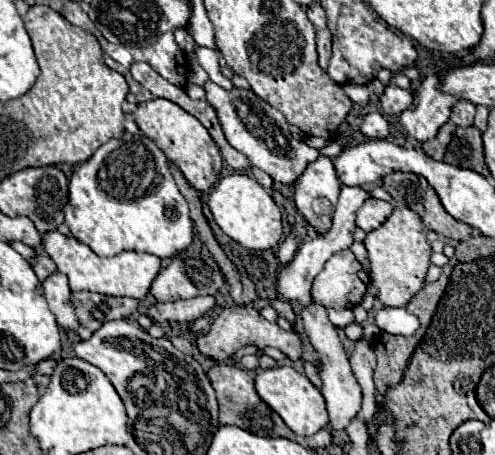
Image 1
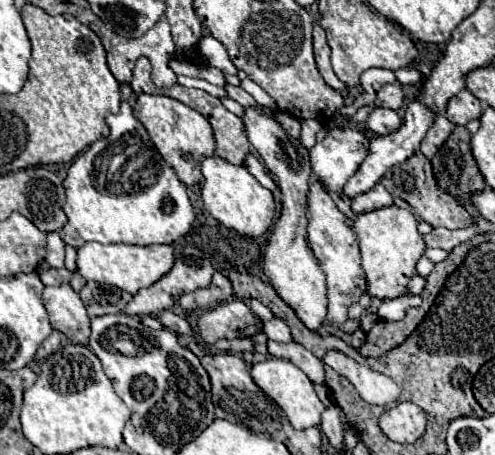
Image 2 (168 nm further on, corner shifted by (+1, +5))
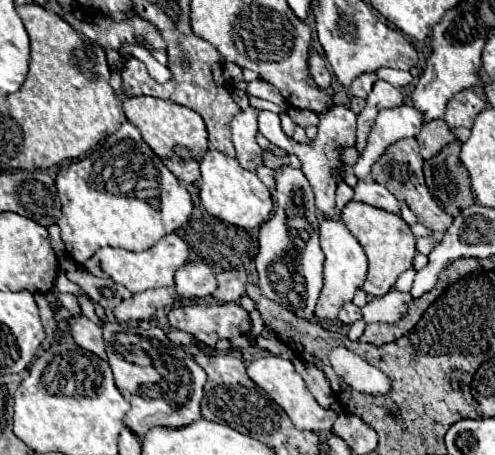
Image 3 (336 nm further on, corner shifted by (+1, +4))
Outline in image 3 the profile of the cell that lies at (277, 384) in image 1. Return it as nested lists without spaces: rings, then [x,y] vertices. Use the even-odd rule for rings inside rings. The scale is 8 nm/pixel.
[[[267,355],[261,359],[255,359],[251,363],[247,363],[247,375],[289,415],[289,419],[293,421],[293,425],[297,429],[309,429],[309,431],[331,431],[335,419],[339,417],[337,411],[323,409],[319,407],[319,403],[315,401],[315,397],[311,395],[311,391],[307,389],[305,381],[301,379],[301,375],[295,371],[293,363],[287,359],[281,359],[277,355]]]

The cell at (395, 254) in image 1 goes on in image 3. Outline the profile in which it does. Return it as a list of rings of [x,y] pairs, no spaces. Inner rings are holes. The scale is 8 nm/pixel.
[[[349,201],[347,207],[341,211],[341,215],[347,229],[357,237],[357,241],[361,243],[361,247],[369,257],[369,273],[367,273],[363,291],[375,297],[383,297],[393,289],[397,277],[413,265],[413,257],[417,249],[415,249],[415,237],[409,225],[397,213],[389,213],[357,201]]]

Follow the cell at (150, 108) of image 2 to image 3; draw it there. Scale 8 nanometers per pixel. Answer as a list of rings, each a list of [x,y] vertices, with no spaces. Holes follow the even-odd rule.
[[[127,97],[123,101],[123,113],[125,117],[141,131],[145,143],[159,155],[163,165],[183,183],[195,183],[201,173],[199,173],[199,159],[209,149],[209,139],[207,139],[207,127],[201,119],[199,113],[177,105],[173,101],[163,101],[157,97]]]

